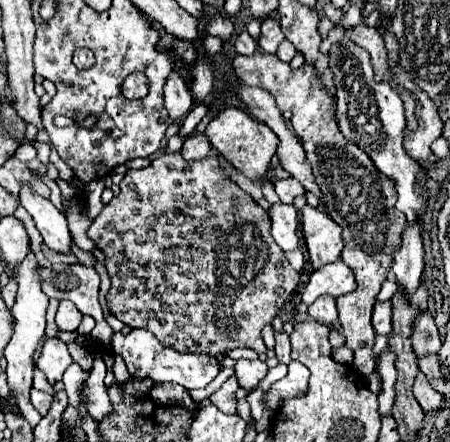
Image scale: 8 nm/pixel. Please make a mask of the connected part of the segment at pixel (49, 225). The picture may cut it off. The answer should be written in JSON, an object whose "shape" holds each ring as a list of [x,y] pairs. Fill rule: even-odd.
{"shape":[[[22,184],[18,200],[26,208],[26,212],[34,218],[34,224],[36,224],[38,232],[42,234],[44,244],[56,252],[68,254],[72,236],[68,230],[66,216],[60,214],[50,200],[32,192],[32,188],[28,184]]]}

